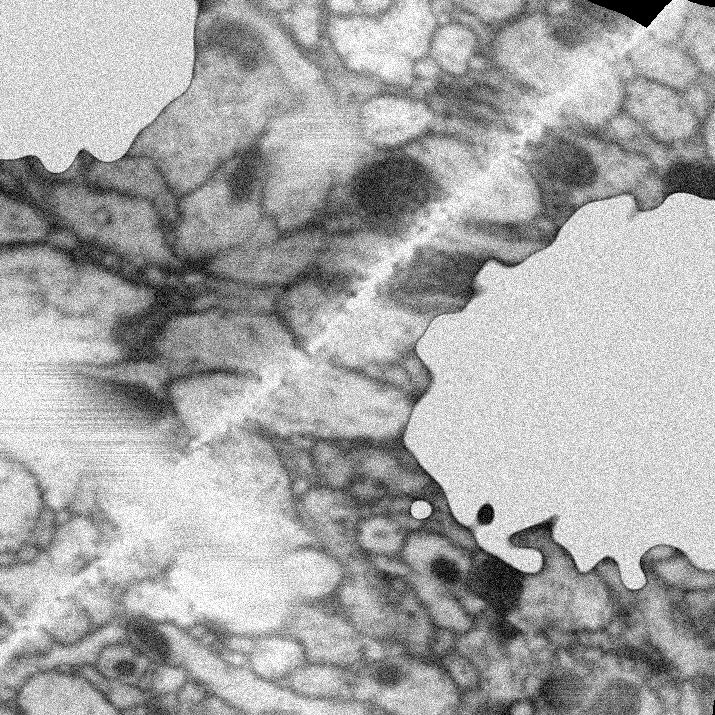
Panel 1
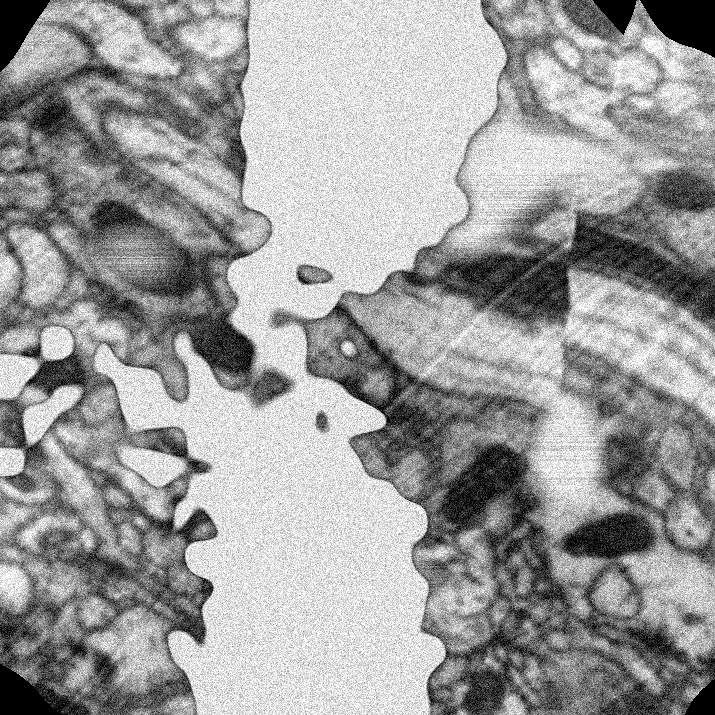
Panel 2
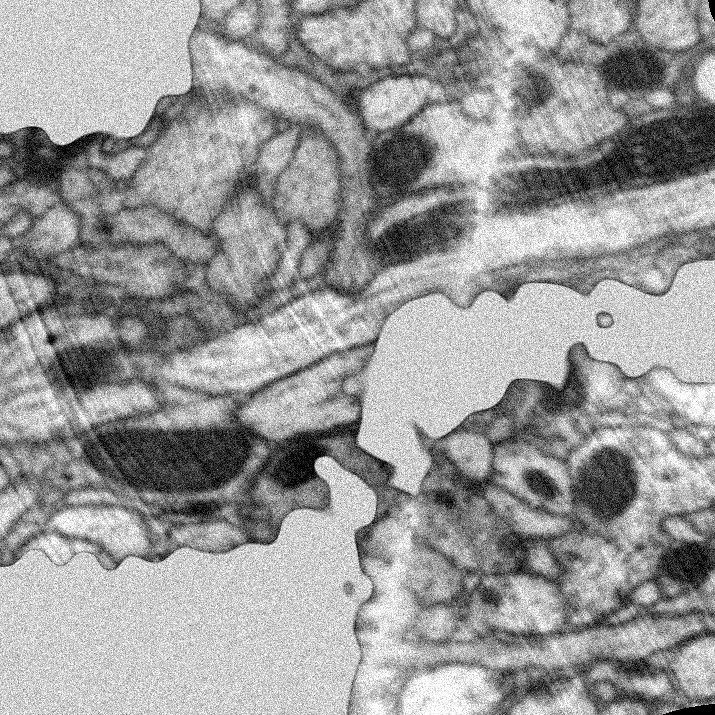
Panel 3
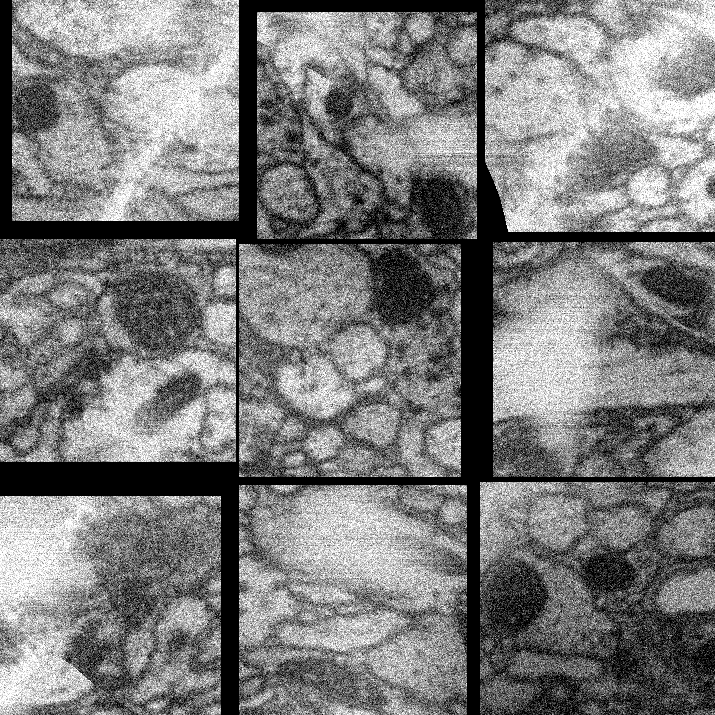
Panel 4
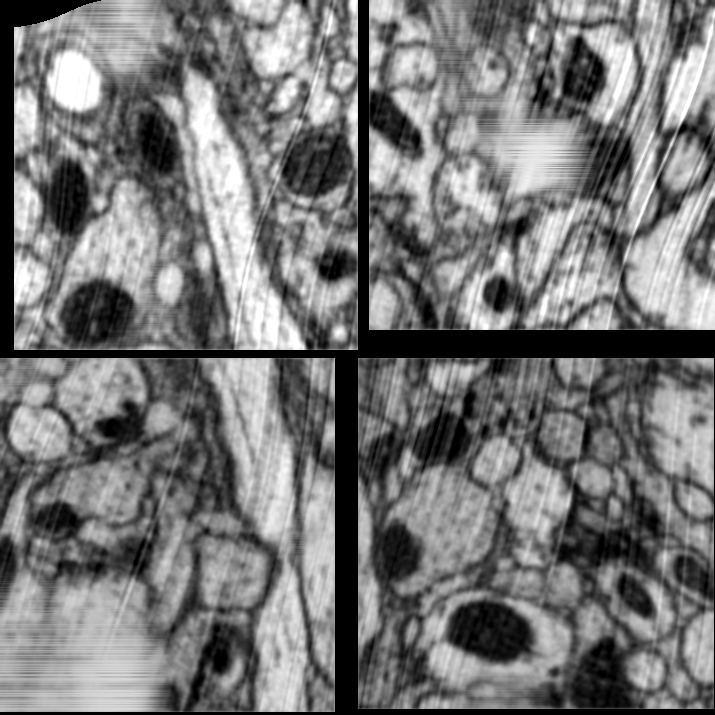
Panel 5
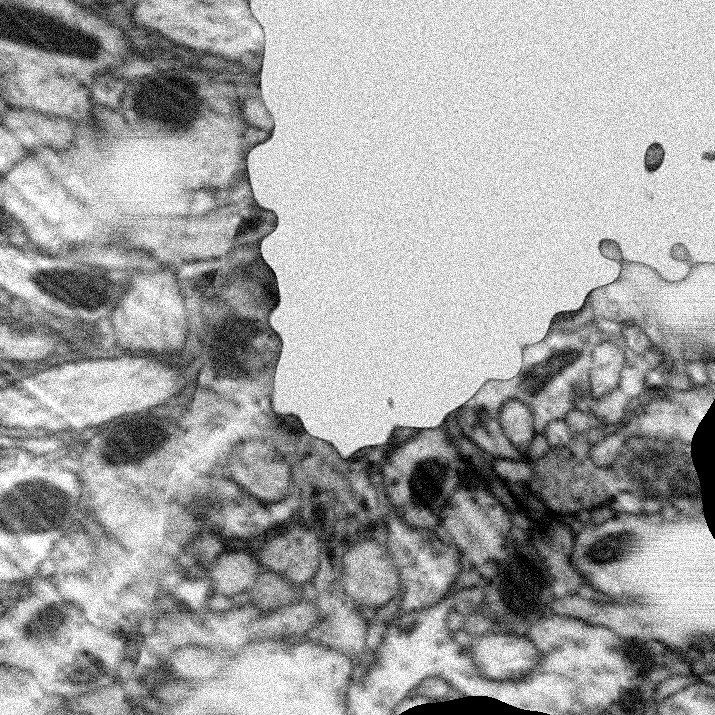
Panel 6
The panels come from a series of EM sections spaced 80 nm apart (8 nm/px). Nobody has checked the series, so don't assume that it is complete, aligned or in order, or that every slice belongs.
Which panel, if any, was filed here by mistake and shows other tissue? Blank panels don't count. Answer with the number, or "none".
none

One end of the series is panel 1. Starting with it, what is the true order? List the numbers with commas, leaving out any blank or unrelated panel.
1, 3, 2, 5, 4, 6

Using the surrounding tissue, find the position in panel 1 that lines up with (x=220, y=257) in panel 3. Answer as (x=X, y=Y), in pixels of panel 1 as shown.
(x=193, y=231)

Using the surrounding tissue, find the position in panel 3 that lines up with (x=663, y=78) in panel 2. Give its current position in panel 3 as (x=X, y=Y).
(x=415, y=0)

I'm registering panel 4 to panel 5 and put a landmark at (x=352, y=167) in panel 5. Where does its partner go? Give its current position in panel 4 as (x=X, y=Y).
(x=150, y=352)

